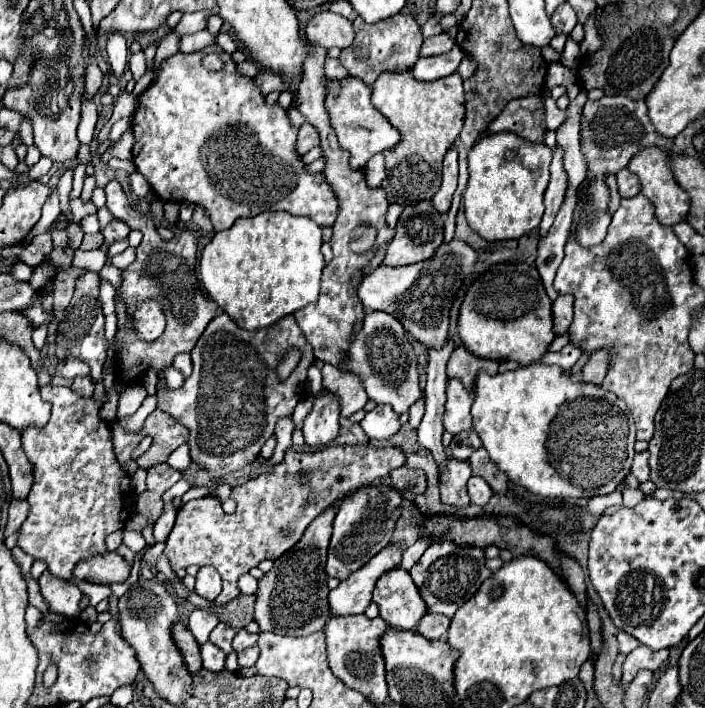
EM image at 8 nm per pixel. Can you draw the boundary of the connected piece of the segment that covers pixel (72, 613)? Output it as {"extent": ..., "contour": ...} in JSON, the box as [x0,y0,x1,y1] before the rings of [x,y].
{"extent":[39,570,83,618],"contour":[[[45,570],[39,578],[39,588],[41,588],[41,596],[49,606],[49,612],[63,614],[65,618],[79,616],[79,602],[83,598],[83,592],[77,588],[77,584],[59,580]]]}

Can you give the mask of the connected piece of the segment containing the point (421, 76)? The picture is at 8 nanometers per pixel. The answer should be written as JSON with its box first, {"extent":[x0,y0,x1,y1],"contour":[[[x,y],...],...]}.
{"extent":[411,46,463,80],"contour":[[[455,46],[451,52],[443,54],[443,56],[433,56],[433,58],[419,58],[415,62],[415,66],[411,68],[411,74],[417,80],[437,80],[443,76],[449,76],[457,70],[459,62],[463,58],[463,50],[459,46]]]}

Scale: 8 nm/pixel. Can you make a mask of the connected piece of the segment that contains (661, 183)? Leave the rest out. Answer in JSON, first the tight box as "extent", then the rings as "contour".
{"extent":[627,146,689,226],"contour":[[[651,146],[651,148],[645,148],[643,152],[637,152],[631,158],[631,164],[627,166],[627,170],[631,170],[633,174],[639,176],[641,194],[651,200],[651,204],[655,206],[655,216],[657,216],[657,220],[661,224],[673,226],[673,224],[685,220],[687,210],[689,210],[689,200],[687,200],[687,194],[677,186],[677,182],[675,182],[675,178],[671,174],[671,168],[669,168],[667,152],[665,150]]]}

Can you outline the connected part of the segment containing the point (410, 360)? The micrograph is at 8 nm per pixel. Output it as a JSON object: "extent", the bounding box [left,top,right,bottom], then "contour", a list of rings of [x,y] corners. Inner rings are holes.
{"extent":[341,312,423,414],"contour":[[[367,312],[363,318],[363,328],[357,332],[351,348],[347,352],[347,360],[341,370],[355,374],[369,396],[369,400],[377,404],[389,404],[397,414],[409,410],[409,406],[423,396],[419,388],[417,376],[417,356],[407,340],[407,332],[395,316],[387,312]]]}

